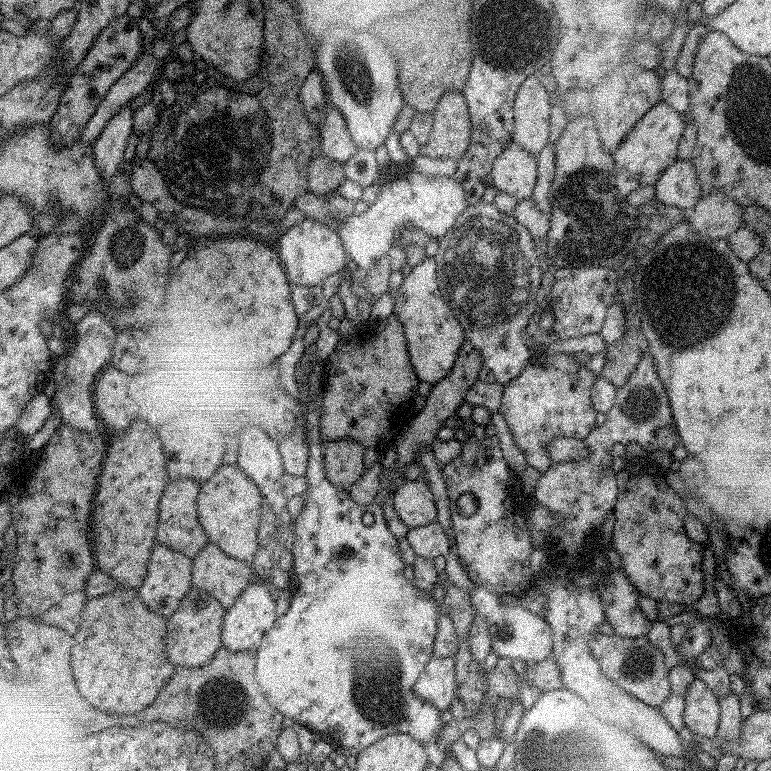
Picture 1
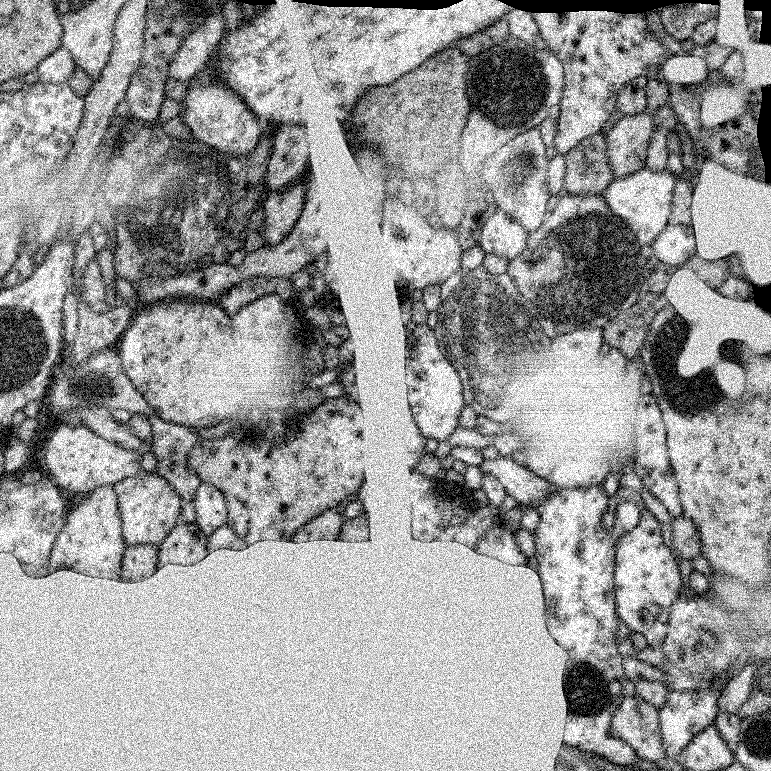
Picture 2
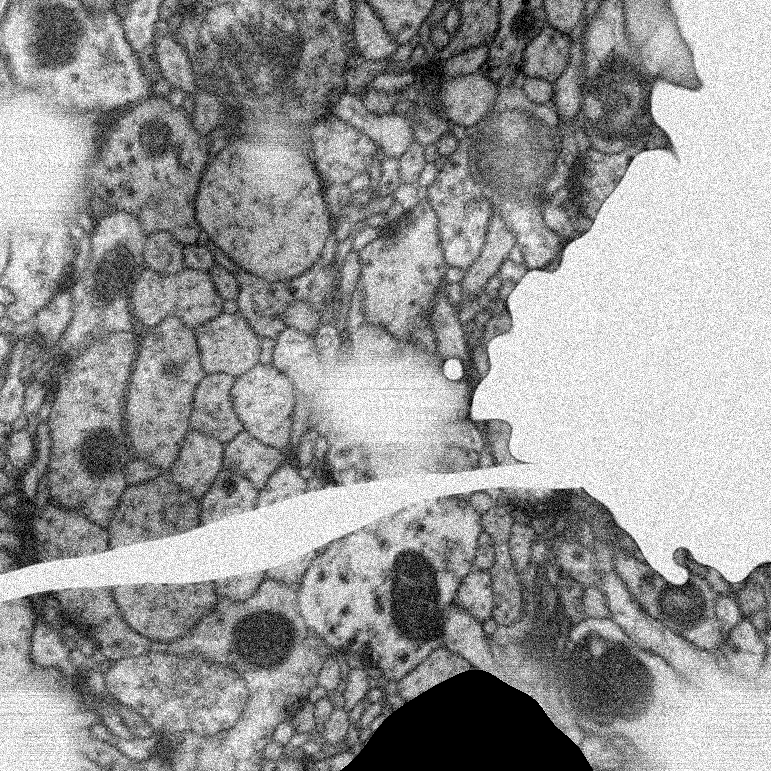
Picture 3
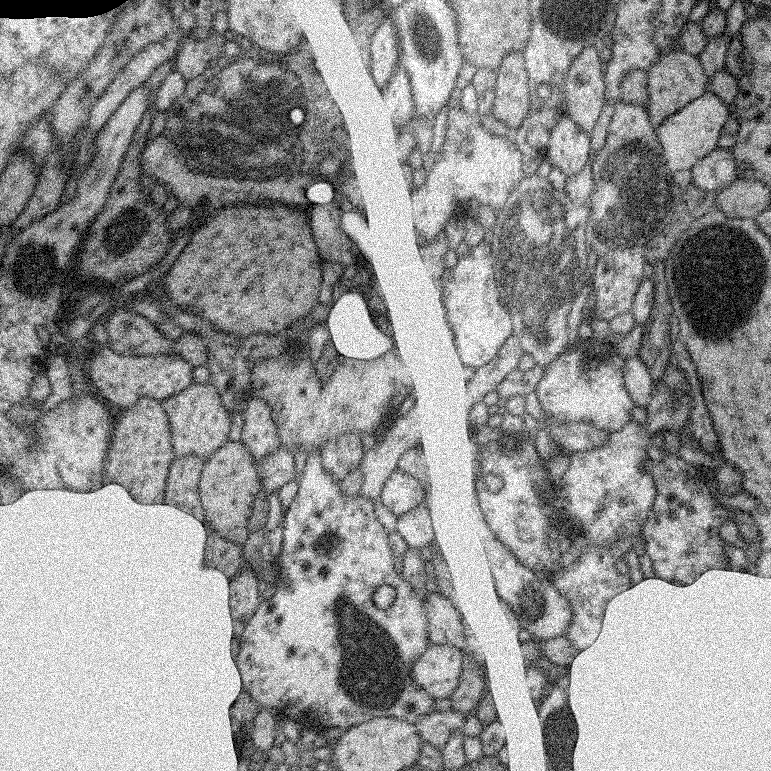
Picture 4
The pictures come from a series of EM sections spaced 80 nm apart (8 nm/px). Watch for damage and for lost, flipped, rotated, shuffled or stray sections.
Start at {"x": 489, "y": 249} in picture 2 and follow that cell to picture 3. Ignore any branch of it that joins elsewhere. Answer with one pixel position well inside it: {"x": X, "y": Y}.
{"x": 548, "y": 57}

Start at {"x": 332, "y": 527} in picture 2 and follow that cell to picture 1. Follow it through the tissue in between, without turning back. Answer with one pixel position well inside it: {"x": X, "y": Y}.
{"x": 344, "y": 461}

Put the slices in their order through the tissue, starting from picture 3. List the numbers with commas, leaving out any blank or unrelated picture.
3, 1, 4, 2

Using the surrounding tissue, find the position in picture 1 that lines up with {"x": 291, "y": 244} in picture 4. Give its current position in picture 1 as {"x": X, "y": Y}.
{"x": 265, "y": 279}

